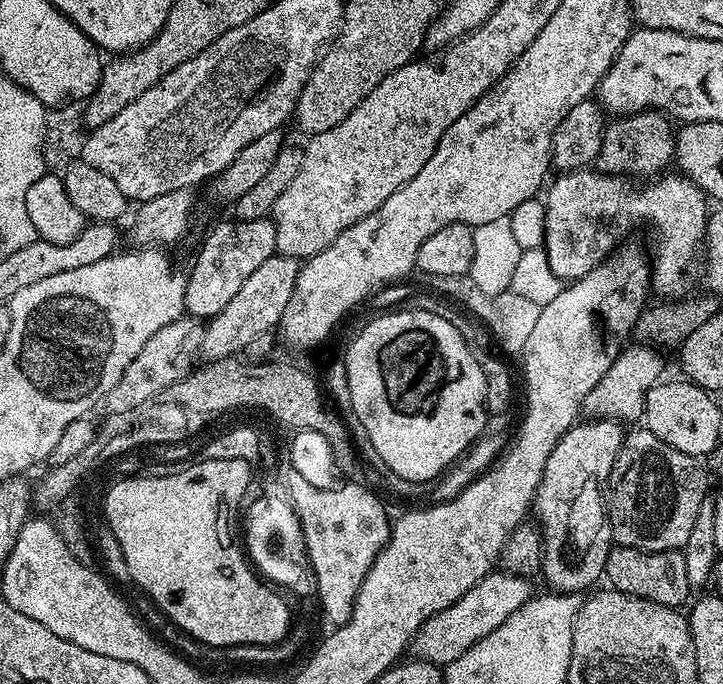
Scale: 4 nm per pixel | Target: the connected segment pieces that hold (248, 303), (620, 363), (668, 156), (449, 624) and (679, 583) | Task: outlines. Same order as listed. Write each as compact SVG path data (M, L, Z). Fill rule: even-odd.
M273 254L242 282L238 294L230 298L230 303L216 316L207 321L202 338L200 351L205 361L227 360L243 353L244 347L258 338L258 334L272 332L277 327L286 310L286 302L296 289L296 279L300 273L301 261L295 260L293 256L281 256Z
M639 342L633 343L633 345L633 348L621 347L610 370L606 370L606 374L602 374L598 386L594 386L594 390L590 390L590 394L586 394L582 405L585 417L617 422L639 421L643 417L646 394L663 377L660 375L664 372L664 360L660 357L663 355L655 347Z
M649 110L646 112L631 112L629 116L616 116L609 119L604 125L604 137L600 152L596 156L594 164L601 172L607 172L610 176L644 176L640 178L656 178L661 175L667 164L671 165L676 153L676 132L673 121L663 112Z
M494 570L484 579L471 587L470 590L446 608L432 615L416 632L410 650L421 660L431 664L447 666L456 661L477 641L493 633L514 612L521 608L534 594L532 582L524 576L510 575L503 570Z
M614 546L606 558L603 579L609 580L611 587L628 596L637 596L667 608L679 609L680 604L689 603L688 596L692 592L686 576L686 558L683 551L643 552L637 548Z

